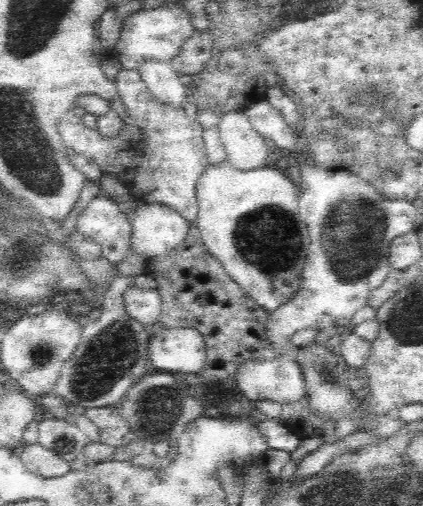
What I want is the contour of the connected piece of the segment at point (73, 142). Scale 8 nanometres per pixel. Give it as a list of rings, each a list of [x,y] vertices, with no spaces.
[[[123,68],[113,82],[117,84],[119,100],[127,108],[125,128],[115,138],[105,138],[99,134],[99,130],[85,128],[83,118],[71,110],[61,118],[59,134],[63,144],[89,158],[95,166],[101,168],[103,174],[117,176],[129,188],[135,202],[167,204],[181,212],[183,218],[191,222],[191,226],[197,224],[197,186],[199,178],[209,168],[203,126],[195,118],[187,116],[183,108],[163,106],[153,100],[139,70]]]

